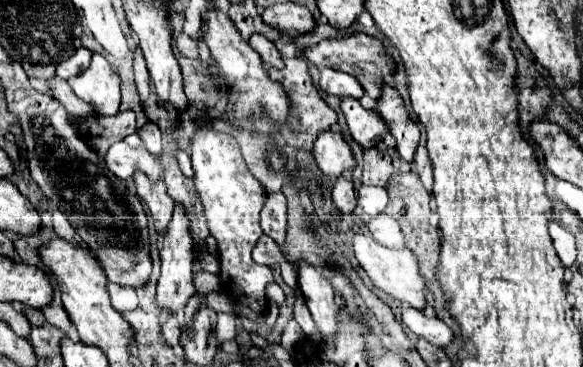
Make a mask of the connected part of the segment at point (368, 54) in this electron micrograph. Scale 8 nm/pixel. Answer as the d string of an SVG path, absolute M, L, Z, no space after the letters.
M352 34L352 36L346 36L346 38L322 40L314 46L304 48L304 56L306 56L306 60L314 62L316 66L330 66L334 70L340 70L340 72L354 76L360 82L360 86L366 90L366 94L374 100L380 94L384 78L394 70L394 60L386 54L382 42L378 38L372 38L372 36L366 36L366 34Z

